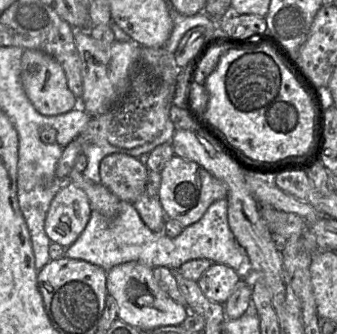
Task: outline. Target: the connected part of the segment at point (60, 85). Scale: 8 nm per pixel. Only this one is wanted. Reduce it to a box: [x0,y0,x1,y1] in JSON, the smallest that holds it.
[21,51,79,115]

